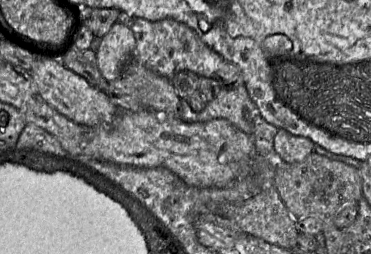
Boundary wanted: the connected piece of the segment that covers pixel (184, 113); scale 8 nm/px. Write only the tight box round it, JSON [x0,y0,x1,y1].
[181,85,259,135]

